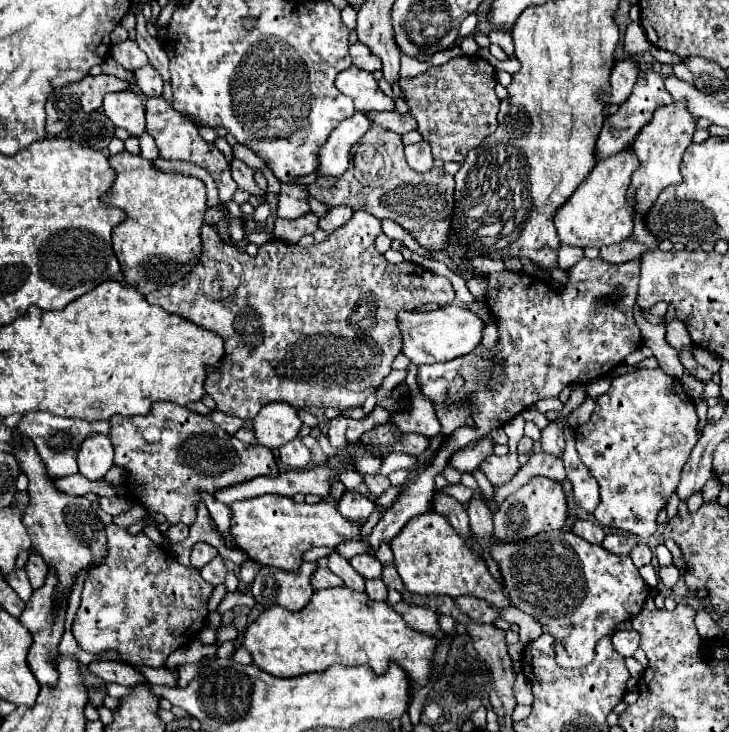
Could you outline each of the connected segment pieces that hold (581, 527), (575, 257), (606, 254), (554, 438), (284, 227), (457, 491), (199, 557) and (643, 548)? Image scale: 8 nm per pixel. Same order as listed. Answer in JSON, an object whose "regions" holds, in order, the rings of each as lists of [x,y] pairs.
{"regions":[[[[577,520],[577,522],[573,522],[571,532],[581,536],[581,538],[585,538],[591,544],[601,544],[603,538],[605,538],[605,530],[599,524],[593,524],[589,520]]],[[[561,246],[559,248],[559,268],[561,270],[569,270],[575,262],[579,262],[583,258],[583,250],[581,248],[573,248],[573,246]]],[[[621,242],[617,246],[605,246],[599,250],[599,256],[611,264],[619,264],[619,262],[627,262],[627,260],[637,260],[641,258],[641,254],[647,252],[647,248],[643,244],[637,242]]],[[[549,422],[545,430],[541,430],[541,446],[545,454],[563,458],[565,454],[565,440],[563,440],[563,430],[557,426],[557,422]]],[[[309,212],[309,214],[303,214],[303,218],[297,218],[297,220],[283,220],[283,218],[277,218],[275,220],[275,238],[277,240],[285,240],[285,242],[293,242],[297,244],[299,238],[303,238],[305,234],[313,234],[319,226],[319,216]]],[[[461,483],[449,485],[443,489],[440,489],[439,491],[457,499],[462,504],[468,503],[469,500],[472,498],[473,494],[475,493],[473,492],[473,490],[463,486]]],[[[199,542],[199,544],[195,544],[193,550],[191,550],[191,566],[195,566],[195,568],[203,568],[203,566],[205,566],[207,562],[211,562],[217,554],[219,554],[217,548]]],[[[639,542],[639,544],[631,550],[629,556],[631,556],[631,560],[633,560],[635,566],[643,566],[643,564],[649,564],[649,562],[651,562],[651,550],[649,550],[649,546],[643,544],[643,542]]]]}

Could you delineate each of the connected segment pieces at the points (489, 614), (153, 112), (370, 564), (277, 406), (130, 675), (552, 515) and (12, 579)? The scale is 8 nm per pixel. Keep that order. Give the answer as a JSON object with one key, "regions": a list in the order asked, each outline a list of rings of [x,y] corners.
{"regions":[[[[459,596],[455,600],[455,604],[473,622],[487,624],[487,622],[493,622],[497,618],[497,610],[489,602],[485,602],[485,600],[477,600],[477,598],[469,598],[469,596]]],[[[161,96],[159,98],[147,98],[145,110],[147,110],[147,134],[151,134],[155,138],[155,144],[159,148],[159,156],[165,158],[165,160],[187,160],[187,162],[193,162],[193,164],[205,168],[211,174],[211,178],[215,180],[215,184],[219,188],[219,206],[207,208],[205,224],[211,224],[211,226],[219,224],[225,218],[223,208],[233,200],[233,194],[237,192],[237,184],[231,178],[231,168],[229,168],[223,152],[219,152],[213,144],[205,142],[199,136],[197,126],[191,120],[181,118],[181,114],[177,114],[177,110],[173,110],[173,106],[167,104]]],[[[357,554],[349,560],[349,564],[363,576],[363,578],[381,578],[381,562],[371,554]]],[[[271,402],[261,408],[253,420],[253,430],[261,446],[279,448],[285,442],[291,442],[299,436],[303,420],[299,418],[297,408],[285,402]]],[[[91,662],[89,670],[101,676],[105,682],[115,682],[123,686],[147,684],[147,678],[143,676],[143,672],[139,672],[137,668],[129,664],[121,664],[121,662]]],[[[535,476],[501,504],[501,508],[493,516],[493,536],[501,542],[525,540],[539,532],[563,528],[565,516],[567,516],[567,500],[561,486],[557,486],[557,482],[547,476]]],[[[15,568],[15,570],[11,570],[9,574],[5,574],[5,578],[7,578],[9,586],[11,586],[13,590],[17,590],[17,594],[19,594],[21,600],[27,602],[27,600],[31,598],[33,588],[31,588],[29,578],[27,578],[27,572],[25,572],[23,568]]]]}

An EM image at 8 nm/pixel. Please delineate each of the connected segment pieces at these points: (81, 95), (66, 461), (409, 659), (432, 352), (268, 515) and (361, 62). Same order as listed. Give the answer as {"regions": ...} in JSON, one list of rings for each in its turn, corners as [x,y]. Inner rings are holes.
{"regions":[[[[107,58],[103,64],[101,64],[103,72],[105,74],[99,74],[99,76],[85,76],[83,80],[79,82],[73,82],[69,86],[63,86],[63,88],[57,88],[49,100],[47,100],[47,132],[49,134],[59,134],[61,130],[67,128],[67,120],[73,118],[73,116],[79,116],[79,114],[89,114],[93,110],[99,110],[101,108],[101,98],[107,94],[107,92],[121,92],[121,90],[127,90],[129,88],[129,82],[127,80],[133,80],[133,72],[125,70],[123,66],[119,66],[113,58]],[[107,74],[113,74],[113,76],[107,76]],[[119,76],[119,78],[115,78]]],[[[29,412],[21,418],[19,426],[13,430],[13,434],[27,434],[41,460],[45,462],[49,474],[53,478],[65,478],[77,472],[77,450],[81,446],[81,442],[91,434],[91,432],[109,432],[109,422],[101,420],[101,422],[93,422],[89,424],[87,420],[79,420],[79,418],[63,418],[63,416],[51,416],[47,412]]],[[[341,586],[315,590],[309,604],[299,612],[289,612],[283,606],[273,604],[247,626],[243,648],[253,656],[253,662],[261,670],[273,676],[293,678],[327,670],[331,664],[367,664],[377,674],[383,674],[393,660],[409,670],[411,686],[425,686],[437,640],[411,630],[387,602],[375,602],[363,592]]],[[[447,304],[435,312],[399,312],[399,328],[403,334],[403,354],[417,366],[447,362],[469,354],[483,340],[485,322],[465,306]]],[[[263,494],[251,500],[229,504],[233,510],[231,532],[237,548],[245,550],[249,558],[265,566],[277,566],[281,570],[297,570],[301,566],[301,554],[313,546],[337,546],[347,540],[361,540],[363,522],[353,522],[339,514],[333,502],[321,500],[319,504],[297,504],[293,498]]],[[[355,42],[349,46],[349,52],[351,52],[351,58],[353,58],[353,64],[361,70],[367,70],[367,72],[375,72],[381,68],[381,60],[361,42]]]]}

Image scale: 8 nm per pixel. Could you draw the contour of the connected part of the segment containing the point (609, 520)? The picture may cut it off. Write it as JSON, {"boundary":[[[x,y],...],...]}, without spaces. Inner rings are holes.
{"boundary":[[[641,368],[631,374],[613,378],[611,388],[605,394],[597,396],[591,420],[579,426],[575,432],[579,458],[599,482],[601,490],[601,502],[595,510],[595,520],[601,526],[625,530],[639,538],[649,538],[655,532],[657,514],[667,508],[671,494],[677,490],[679,474],[687,462],[687,456],[701,436],[697,424],[699,418],[693,398],[685,394],[677,378],[671,378],[661,368]]]}

